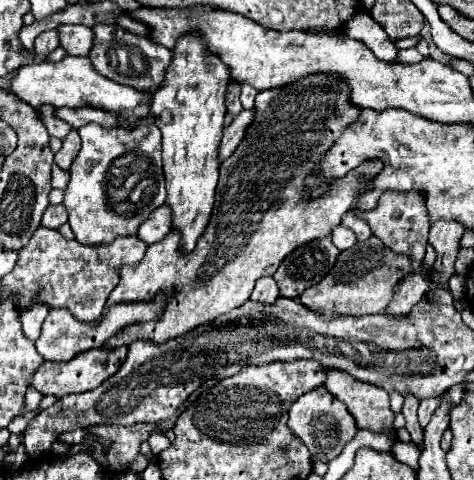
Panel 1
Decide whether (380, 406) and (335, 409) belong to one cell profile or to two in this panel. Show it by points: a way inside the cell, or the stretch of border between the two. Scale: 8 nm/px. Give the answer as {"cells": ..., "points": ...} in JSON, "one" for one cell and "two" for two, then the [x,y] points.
{"cells":"two","points":[[324,385],[330,394],[333,394],[337,399],[340,399],[340,402],[346,405],[348,412],[356,419],[359,429]]}

